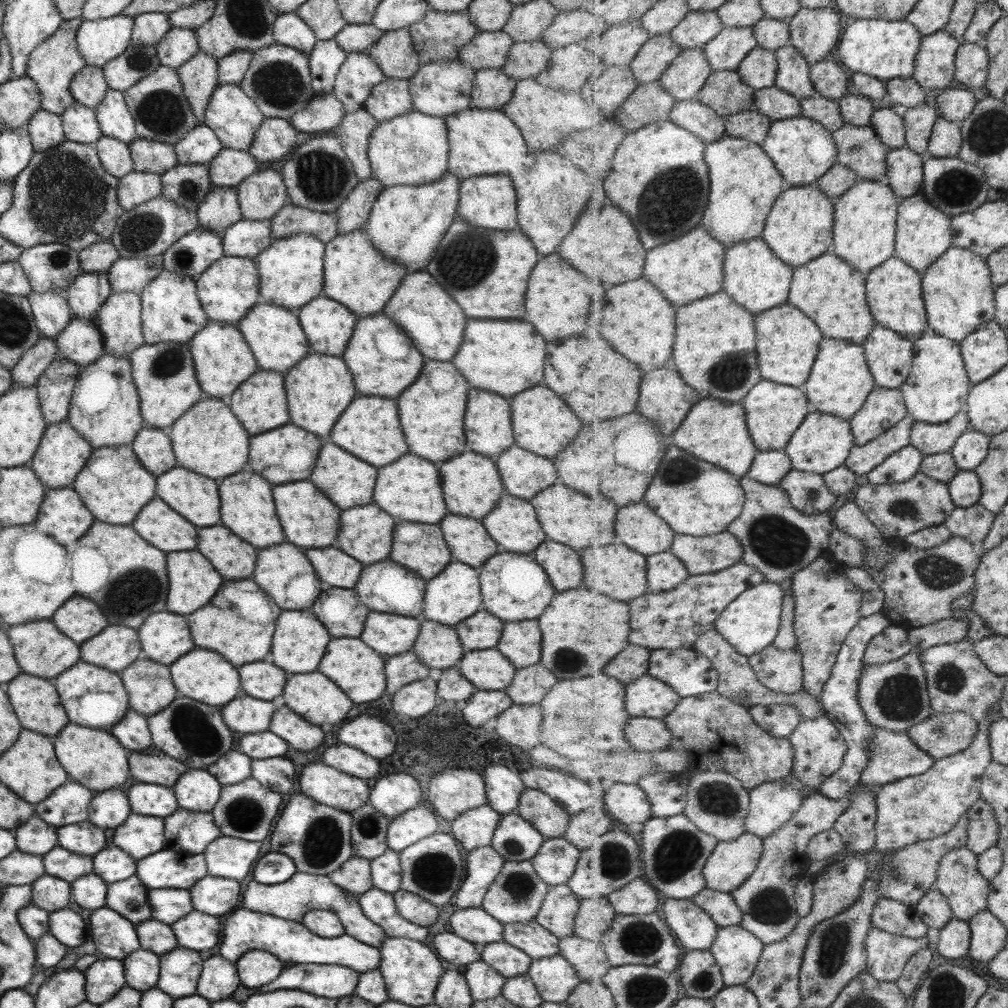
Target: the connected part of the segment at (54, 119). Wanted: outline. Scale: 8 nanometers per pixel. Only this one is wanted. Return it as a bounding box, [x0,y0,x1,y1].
[25,110,65,152]

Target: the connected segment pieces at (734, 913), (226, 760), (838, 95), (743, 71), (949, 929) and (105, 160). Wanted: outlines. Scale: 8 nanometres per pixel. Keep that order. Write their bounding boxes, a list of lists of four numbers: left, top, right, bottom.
[[691,888,744,927],[206,751,251,786],[810,59,849,101],[737,48,778,91],[938,917,972,958],[93,136,133,180]]

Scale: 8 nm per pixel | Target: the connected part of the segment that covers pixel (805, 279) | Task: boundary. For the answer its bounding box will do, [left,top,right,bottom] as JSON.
[788,251,877,345]

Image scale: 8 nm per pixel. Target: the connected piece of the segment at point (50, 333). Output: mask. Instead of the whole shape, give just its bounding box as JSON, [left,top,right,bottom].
[26,291,72,339]

